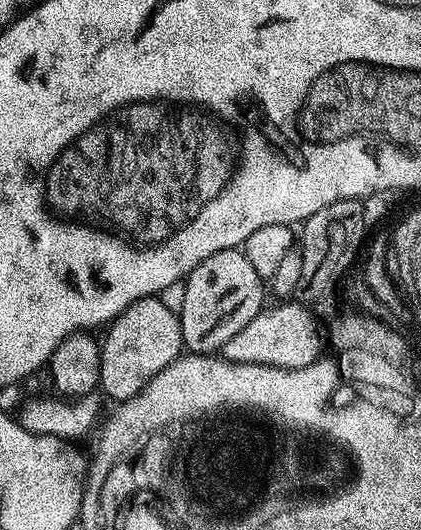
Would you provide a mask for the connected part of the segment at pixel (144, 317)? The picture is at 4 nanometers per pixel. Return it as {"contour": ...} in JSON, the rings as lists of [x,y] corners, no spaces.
{"contour":[[[145,296],[141,300],[136,300],[127,310],[123,310],[116,316],[111,323],[104,329],[105,340],[100,341],[101,346],[101,383],[100,391],[113,399],[113,402],[120,402],[127,398],[135,398],[159,370],[171,366],[177,357],[182,355],[185,339],[181,333],[181,318],[178,313],[167,310],[163,302],[157,296]]]}

